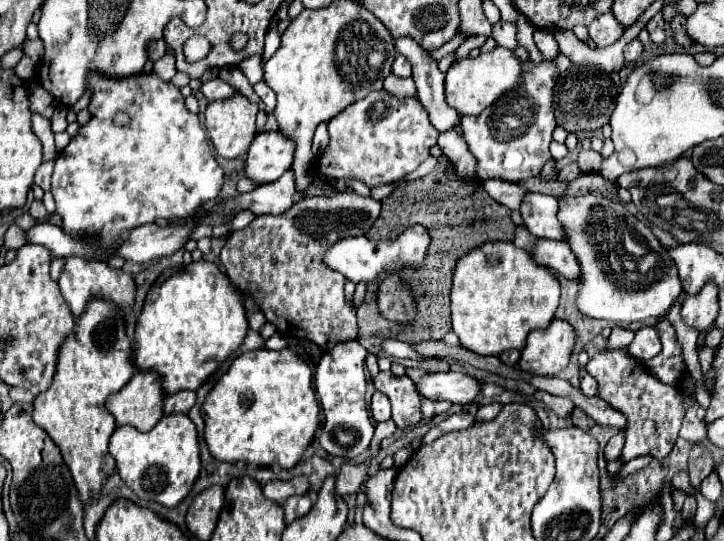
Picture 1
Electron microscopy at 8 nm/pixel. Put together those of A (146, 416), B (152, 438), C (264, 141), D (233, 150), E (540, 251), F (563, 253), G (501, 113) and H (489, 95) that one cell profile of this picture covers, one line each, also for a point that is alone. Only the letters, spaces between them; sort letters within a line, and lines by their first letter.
A
B
C
D
E F
G
H

